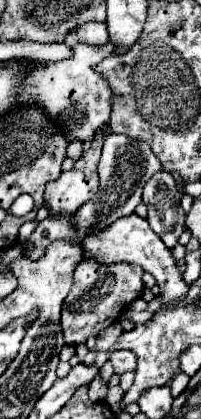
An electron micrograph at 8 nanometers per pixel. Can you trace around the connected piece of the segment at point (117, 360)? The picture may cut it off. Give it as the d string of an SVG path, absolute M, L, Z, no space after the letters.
M114 351L110 355L110 361L114 365L116 375L122 375L126 371L134 371L136 369L136 355L132 351Z

